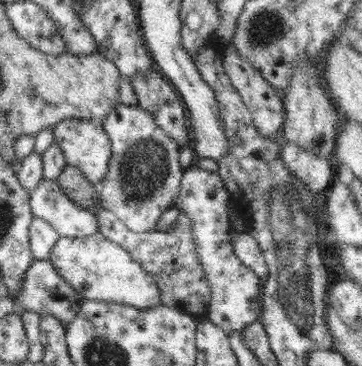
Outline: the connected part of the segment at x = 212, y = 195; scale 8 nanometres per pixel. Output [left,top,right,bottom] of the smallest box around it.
[173,167,262,335]

